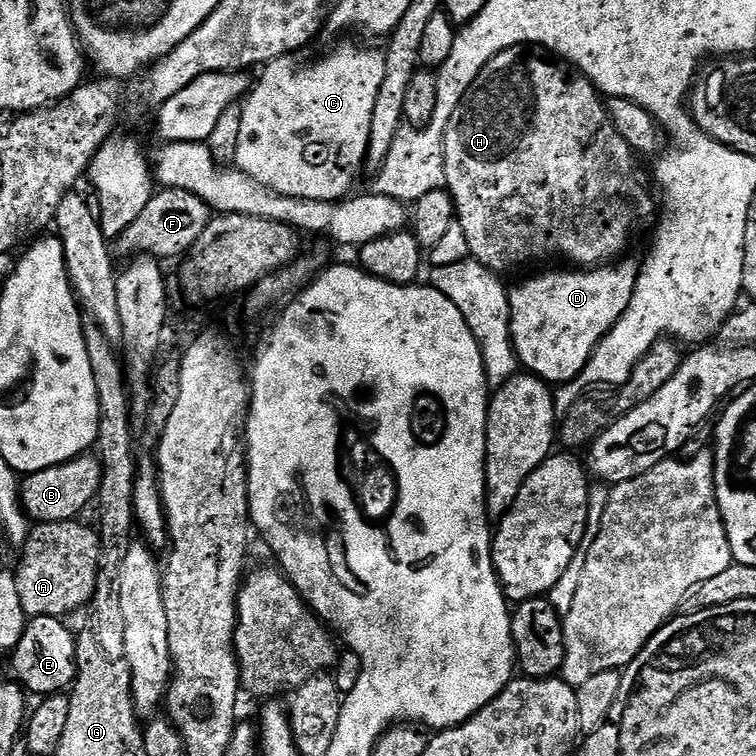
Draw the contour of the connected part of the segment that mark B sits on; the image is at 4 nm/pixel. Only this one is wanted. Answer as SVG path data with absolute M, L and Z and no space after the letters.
M99 455L75 456L65 464L27 473L18 484L18 504L22 512L36 524L74 520L81 515L79 512L86 511L91 504L93 507L103 480L104 468L100 464Z

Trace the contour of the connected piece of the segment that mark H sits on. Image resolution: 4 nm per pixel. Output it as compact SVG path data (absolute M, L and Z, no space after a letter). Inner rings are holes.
M521 46L507 48L498 53L484 67L482 74L473 82L472 89L464 96L461 104L449 118L444 136L444 166L447 191L452 193L456 203L458 227L465 231L469 242L471 259L491 269L496 274L508 272L511 268L524 268L535 260L548 260L551 256L561 256L572 266L600 266L605 262L616 262L625 255L624 247L636 228L636 216L644 216L652 208L652 196L644 185L644 176L636 169L637 153L616 129L616 123L608 112L605 97L583 72L571 64L557 58L547 48Z

